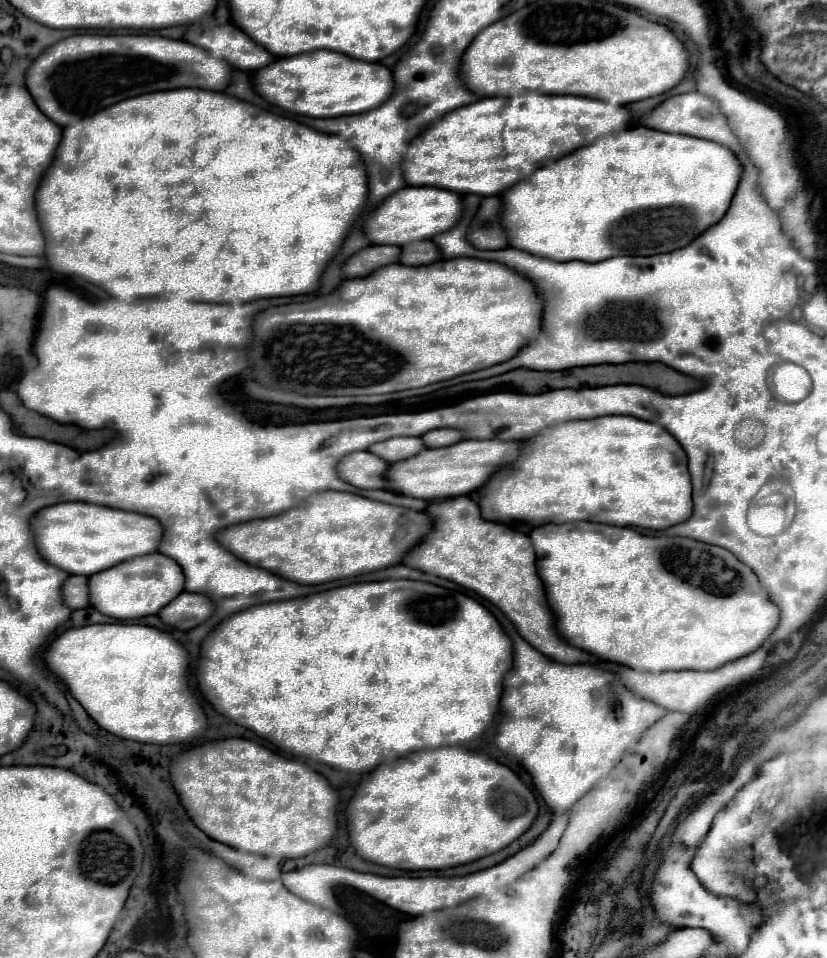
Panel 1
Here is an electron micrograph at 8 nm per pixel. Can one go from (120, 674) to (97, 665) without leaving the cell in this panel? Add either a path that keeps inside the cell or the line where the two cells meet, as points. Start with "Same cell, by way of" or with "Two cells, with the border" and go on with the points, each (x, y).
Same cell, by way of (108, 671)

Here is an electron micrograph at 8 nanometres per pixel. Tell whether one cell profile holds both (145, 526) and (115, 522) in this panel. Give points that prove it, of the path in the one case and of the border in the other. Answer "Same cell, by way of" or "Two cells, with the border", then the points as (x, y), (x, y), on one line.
Same cell, by way of (128, 519)

